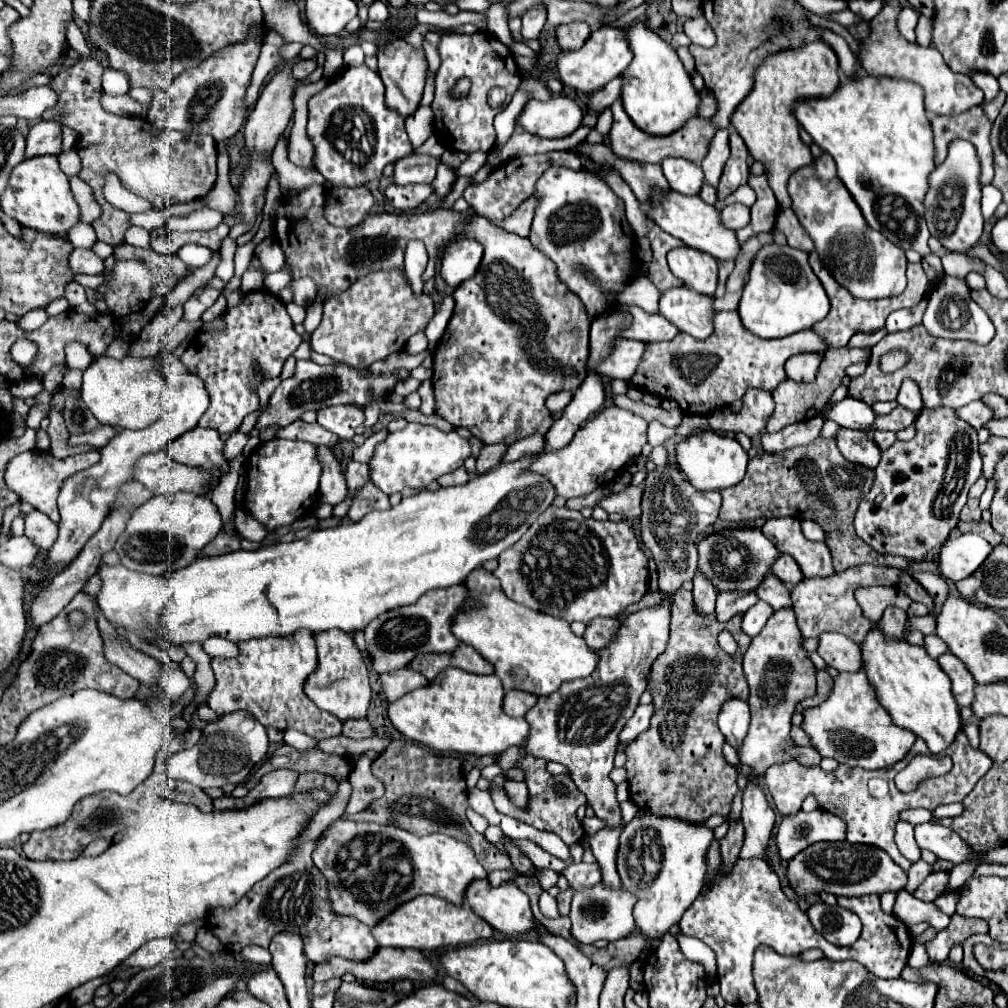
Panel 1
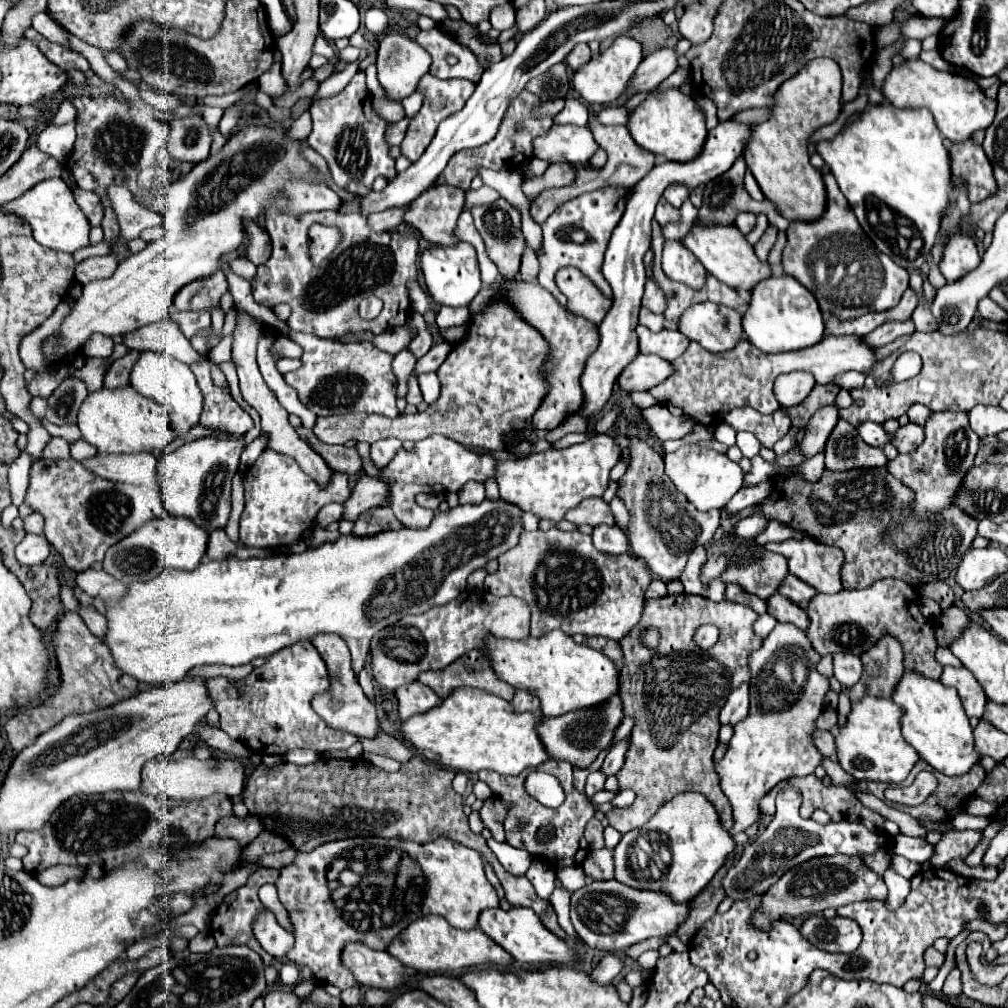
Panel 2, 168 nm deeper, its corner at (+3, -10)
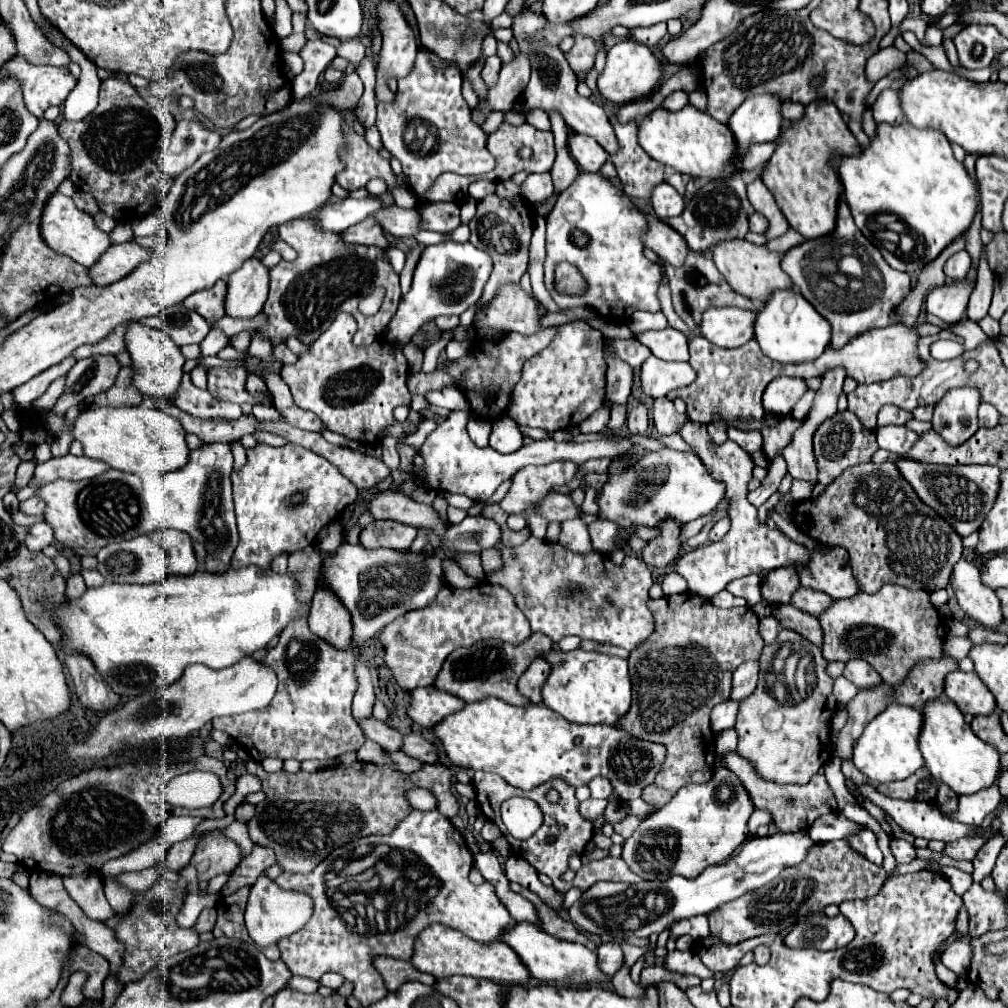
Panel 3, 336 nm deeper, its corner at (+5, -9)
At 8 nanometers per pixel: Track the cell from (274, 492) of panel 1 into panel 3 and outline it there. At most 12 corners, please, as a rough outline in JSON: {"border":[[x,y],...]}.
{"border":[[294,443],[230,479],[234,569],[314,545],[356,485]]}

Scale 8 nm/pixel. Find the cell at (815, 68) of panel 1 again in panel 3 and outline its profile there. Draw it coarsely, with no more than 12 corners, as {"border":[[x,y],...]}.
{"border":[[806,105],[762,179],[804,239],[832,233],[834,155],[860,155],[838,107]]}

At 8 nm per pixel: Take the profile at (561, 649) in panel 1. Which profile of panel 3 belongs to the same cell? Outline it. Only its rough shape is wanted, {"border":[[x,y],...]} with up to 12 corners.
{"border":[[550,651],[544,705],[570,723],[618,725],[628,661]]}

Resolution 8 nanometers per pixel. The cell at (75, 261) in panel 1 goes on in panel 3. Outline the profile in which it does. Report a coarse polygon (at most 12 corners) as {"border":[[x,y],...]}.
{"border":[[136,241],[112,245],[90,269],[96,285],[124,279],[152,251]]}

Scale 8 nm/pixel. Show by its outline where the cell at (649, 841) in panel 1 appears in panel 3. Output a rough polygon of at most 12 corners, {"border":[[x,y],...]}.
{"border":[[736,773],[682,787],[624,841],[648,879],[696,877],[748,837]]}

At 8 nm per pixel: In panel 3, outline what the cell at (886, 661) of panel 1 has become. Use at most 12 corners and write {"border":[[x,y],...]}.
{"border":[[950,699],[922,707],[920,751],[956,795],[996,785],[1000,753]]}

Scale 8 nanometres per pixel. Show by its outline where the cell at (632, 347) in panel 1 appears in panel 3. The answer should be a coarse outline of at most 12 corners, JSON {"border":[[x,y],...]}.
{"border":[[650,357],[642,365],[642,389],[666,397],[696,379],[690,363]]}

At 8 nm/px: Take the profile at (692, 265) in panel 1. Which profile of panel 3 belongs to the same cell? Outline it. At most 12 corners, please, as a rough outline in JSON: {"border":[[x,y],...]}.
{"border":[[646,215],[644,247],[662,261],[682,265],[688,245],[676,229]]}

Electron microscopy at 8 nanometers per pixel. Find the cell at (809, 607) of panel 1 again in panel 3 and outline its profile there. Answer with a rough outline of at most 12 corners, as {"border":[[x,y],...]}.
{"border":[[884,585],[820,617],[828,661],[896,685],[942,655],[930,593]]}

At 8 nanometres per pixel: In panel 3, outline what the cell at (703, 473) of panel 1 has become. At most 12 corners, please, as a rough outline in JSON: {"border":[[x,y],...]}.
{"border":[[694,453],[642,455],[596,493],[620,527],[686,525],[724,485]]}

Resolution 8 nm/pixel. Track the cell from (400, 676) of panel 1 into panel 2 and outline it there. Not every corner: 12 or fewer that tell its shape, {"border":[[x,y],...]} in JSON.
{"border":[[410,682],[396,690],[406,720],[442,702],[428,686]]}

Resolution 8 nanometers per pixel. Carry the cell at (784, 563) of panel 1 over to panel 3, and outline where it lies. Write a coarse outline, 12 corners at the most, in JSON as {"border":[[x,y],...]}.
{"border":[[822,591],[794,593],[792,605],[818,617],[834,599]]}

